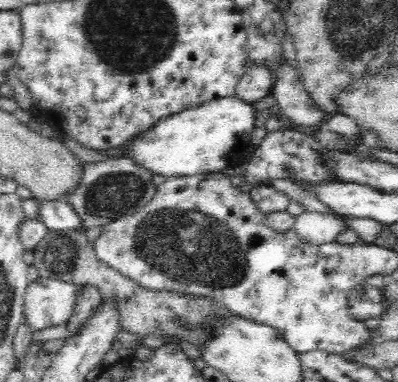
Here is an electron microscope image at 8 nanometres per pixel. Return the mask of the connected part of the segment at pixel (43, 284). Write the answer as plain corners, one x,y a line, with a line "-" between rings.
39,277
26,288
24,318
34,331
65,324
84,288
80,283

